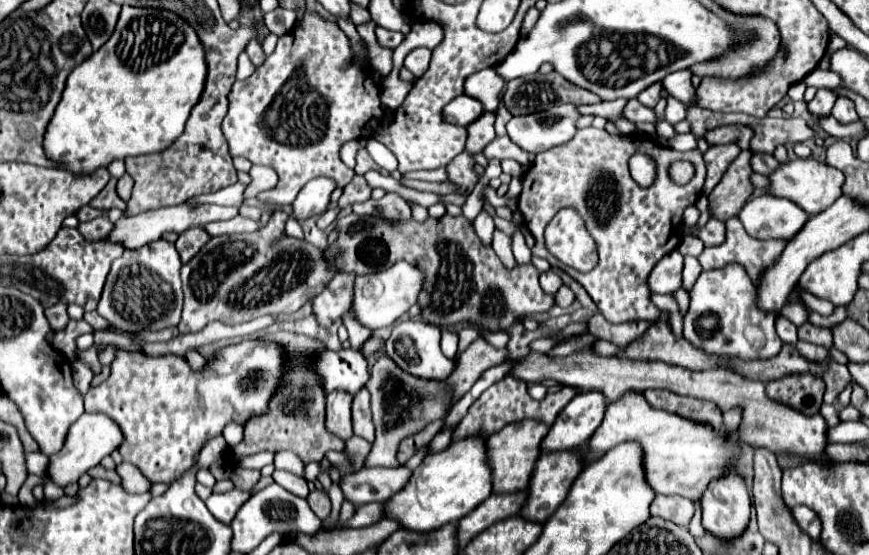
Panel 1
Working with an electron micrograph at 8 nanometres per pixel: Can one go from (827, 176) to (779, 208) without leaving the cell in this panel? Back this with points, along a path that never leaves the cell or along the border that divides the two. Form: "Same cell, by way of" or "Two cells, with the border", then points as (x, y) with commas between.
Two cells, with the border (767, 194), (778, 198), (785, 198), (789, 201), (792, 201), (793, 203), (796, 203), (797, 205), (799, 205), (799, 207), (802, 207), (810, 216)

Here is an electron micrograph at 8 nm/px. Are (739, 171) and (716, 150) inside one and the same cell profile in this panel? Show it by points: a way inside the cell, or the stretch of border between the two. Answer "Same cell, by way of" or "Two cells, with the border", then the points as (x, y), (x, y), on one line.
Two cells, with the border (708, 196), (721, 182), (727, 169), (741, 154), (742, 150)

